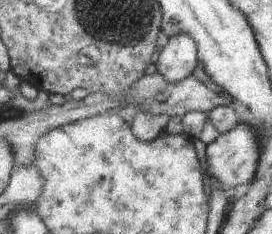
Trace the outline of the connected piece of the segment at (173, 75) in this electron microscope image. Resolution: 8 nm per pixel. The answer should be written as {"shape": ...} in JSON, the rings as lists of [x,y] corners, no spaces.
{"shape":[[[183,33],[168,39],[152,70],[161,73],[171,83],[179,83],[191,77],[199,63],[197,43],[191,35]]]}

